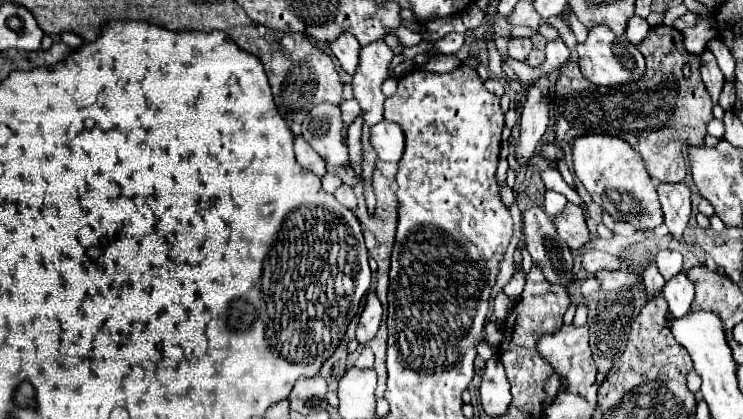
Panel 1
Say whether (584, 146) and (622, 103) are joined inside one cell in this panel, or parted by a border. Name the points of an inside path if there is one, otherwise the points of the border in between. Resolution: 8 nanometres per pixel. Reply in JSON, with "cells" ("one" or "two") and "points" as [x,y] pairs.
{"cells":"two","points":[[572,145],[577,137],[590,134],[620,137],[639,153],[649,175],[657,183]]}

